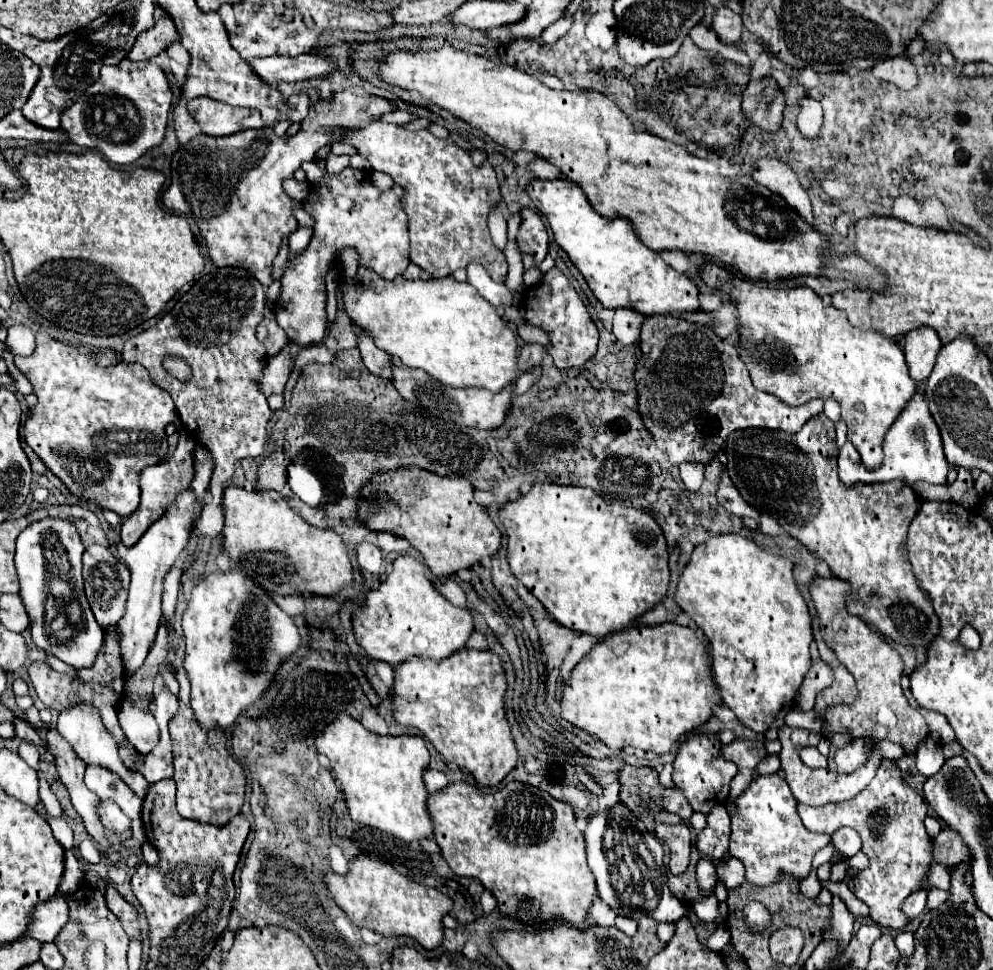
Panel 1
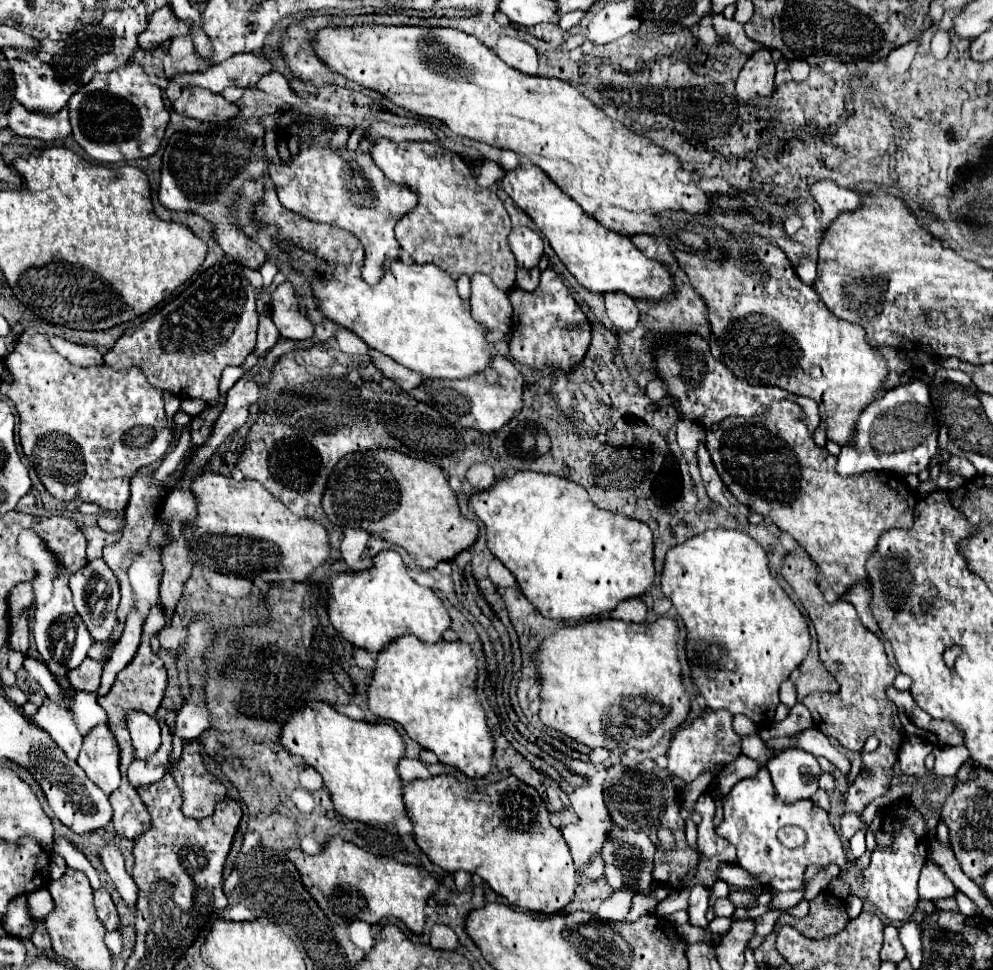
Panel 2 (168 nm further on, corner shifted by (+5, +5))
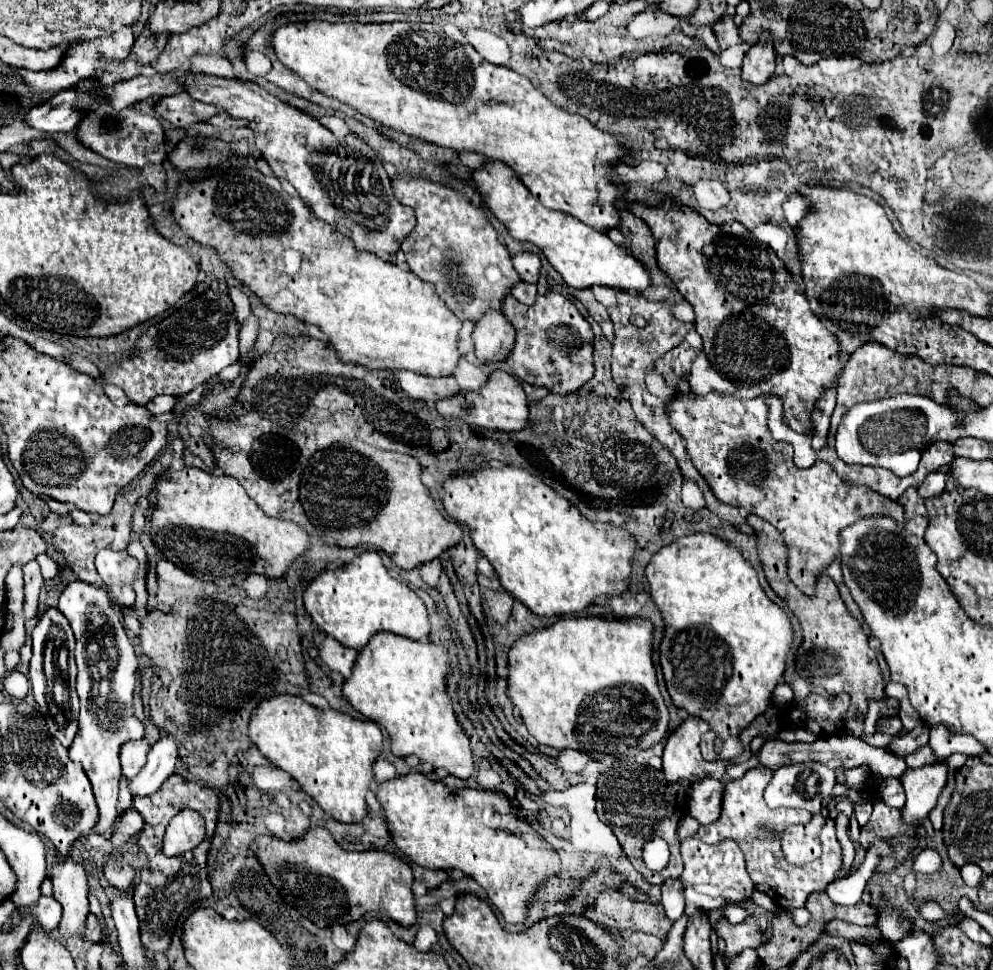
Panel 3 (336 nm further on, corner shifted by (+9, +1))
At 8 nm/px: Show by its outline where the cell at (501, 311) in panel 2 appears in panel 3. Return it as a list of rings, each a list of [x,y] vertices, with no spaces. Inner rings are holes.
[[[488,310],[476,322],[472,340],[476,344],[476,356],[482,362],[498,362],[504,360],[512,350],[514,328],[502,312]]]

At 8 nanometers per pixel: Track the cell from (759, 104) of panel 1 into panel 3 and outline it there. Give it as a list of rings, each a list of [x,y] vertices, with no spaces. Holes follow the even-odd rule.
[[[764,32],[758,44],[754,44],[744,56],[742,78],[750,84],[764,84],[768,76],[774,74],[774,60],[776,52],[772,48],[772,38]]]

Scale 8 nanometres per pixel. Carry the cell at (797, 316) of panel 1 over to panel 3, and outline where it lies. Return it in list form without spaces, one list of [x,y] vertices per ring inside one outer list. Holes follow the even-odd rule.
[[[634,202],[630,204],[630,210],[646,220],[656,240],[658,266],[672,278],[678,292],[694,306],[694,326],[704,340],[704,352],[714,370],[732,384],[758,386],[762,392],[778,394],[784,402],[784,418],[788,420],[788,426],[800,434],[814,436],[812,410],[816,400],[820,400],[822,394],[840,378],[846,362],[840,358],[838,338],[810,310],[806,294],[784,268],[774,250],[756,240],[740,222],[716,226],[692,208],[676,204],[650,208],[642,202]]]

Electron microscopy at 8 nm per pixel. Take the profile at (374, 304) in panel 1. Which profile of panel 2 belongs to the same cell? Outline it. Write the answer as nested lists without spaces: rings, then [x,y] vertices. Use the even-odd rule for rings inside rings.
[[[268,186],[264,190],[264,198],[254,208],[254,218],[262,222],[262,230],[266,230],[268,226],[276,226],[276,238],[286,240],[282,242],[282,250],[288,254],[288,264],[298,268],[302,274],[310,274],[316,308],[328,320],[358,334],[372,350],[386,354],[394,358],[398,364],[428,378],[470,378],[482,372],[492,360],[492,356],[484,350],[484,344],[486,344],[484,328],[472,320],[470,304],[466,304],[458,296],[454,280],[438,266],[434,264],[406,266],[400,260],[388,262],[384,264],[384,276],[380,278],[380,282],[374,286],[368,286],[360,276],[360,270],[364,264],[364,248],[360,240],[346,230],[340,230],[328,224],[316,224],[300,214],[288,212],[280,204],[274,186]]]

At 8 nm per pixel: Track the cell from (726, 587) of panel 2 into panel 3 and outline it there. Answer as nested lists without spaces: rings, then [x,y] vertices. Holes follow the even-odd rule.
[[[690,534],[690,536],[684,536],[664,548],[660,548],[650,564],[646,566],[646,578],[648,578],[648,584],[650,584],[650,594],[656,602],[656,606],[660,608],[662,616],[664,616],[664,624],[666,624],[666,636],[660,644],[660,664],[662,664],[662,670],[664,670],[664,678],[666,678],[666,686],[668,686],[668,692],[672,696],[672,702],[678,706],[678,708],[684,708],[688,710],[692,716],[698,716],[702,718],[704,722],[710,724],[710,730],[718,732],[720,738],[724,742],[732,742],[730,750],[738,750],[738,754],[742,752],[742,744],[738,740],[740,732],[758,716],[762,714],[768,706],[770,706],[770,698],[772,698],[772,692],[776,688],[776,684],[780,682],[780,678],[784,676],[784,668],[786,668],[786,656],[788,652],[792,650],[794,646],[794,628],[792,628],[792,622],[788,618],[788,614],[778,606],[774,604],[762,590],[760,582],[758,582],[758,574],[756,570],[752,568],[752,564],[742,556],[742,552],[732,546],[728,540],[724,538],[718,538],[714,534]]]

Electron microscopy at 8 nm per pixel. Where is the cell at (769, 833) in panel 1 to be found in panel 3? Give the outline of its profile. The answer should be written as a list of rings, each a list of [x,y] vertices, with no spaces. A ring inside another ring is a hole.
[[[756,766],[756,768],[748,770],[742,778],[726,782],[724,800],[722,800],[722,814],[714,824],[700,826],[698,838],[708,842],[708,844],[718,844],[718,842],[728,840],[728,838],[734,840],[746,856],[748,874],[750,874],[754,886],[758,890],[762,890],[764,894],[768,894],[778,906],[798,908],[798,906],[804,906],[806,898],[812,892],[822,892],[828,882],[832,882],[840,876],[842,848],[840,848],[840,842],[836,840],[834,820],[828,818],[828,822],[824,824],[824,836],[822,836],[824,858],[818,858],[816,862],[806,864],[806,866],[788,864],[784,854],[782,854],[782,848],[780,848],[780,834],[790,824],[808,824],[812,814],[808,810],[790,810],[790,808],[770,810],[762,798],[764,786],[770,782],[770,778],[772,778],[772,770]]]

